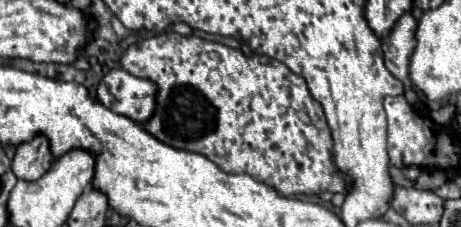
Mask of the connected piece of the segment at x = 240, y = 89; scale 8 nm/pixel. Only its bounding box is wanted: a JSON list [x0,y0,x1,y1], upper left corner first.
[120,30,346,196]

